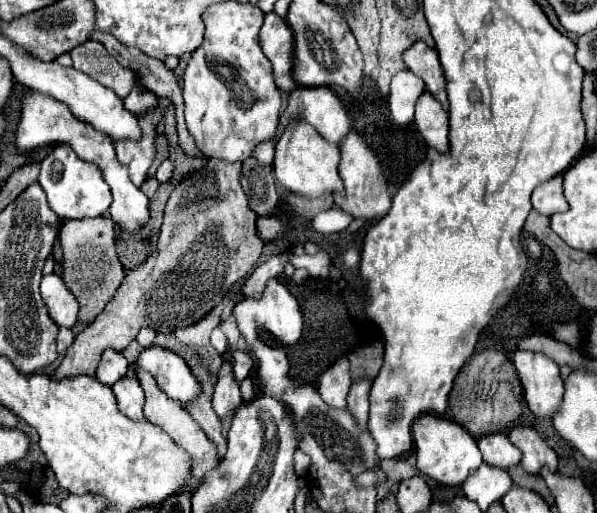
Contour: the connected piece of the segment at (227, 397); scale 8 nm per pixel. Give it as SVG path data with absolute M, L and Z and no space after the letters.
M230 351L224 353L224 367L218 373L218 383L214 387L214 397L212 397L212 409L220 419L232 417L238 407L242 405L238 383L234 377L230 377Z

